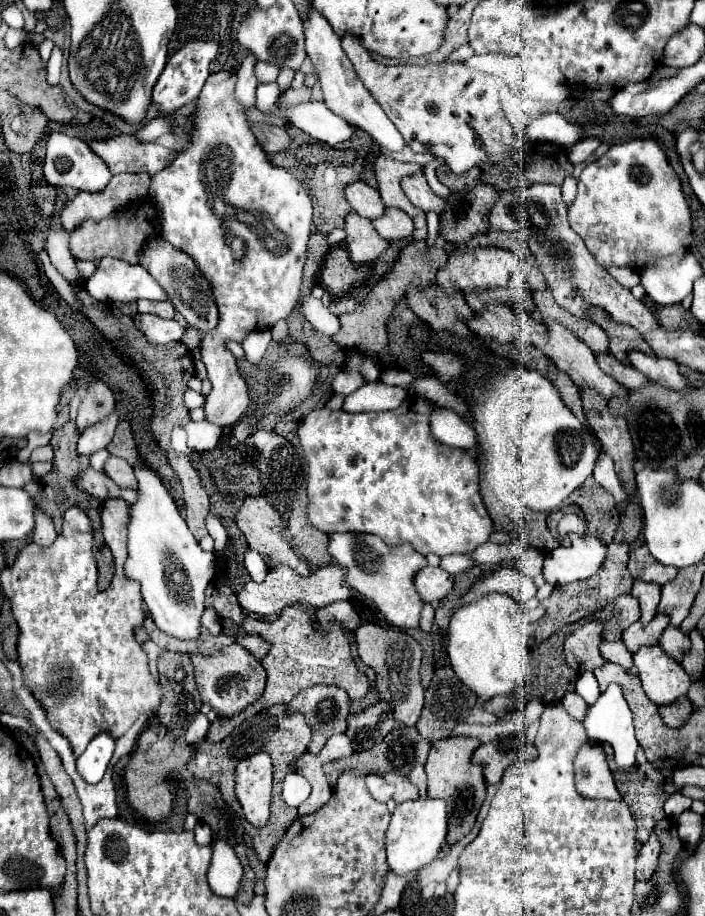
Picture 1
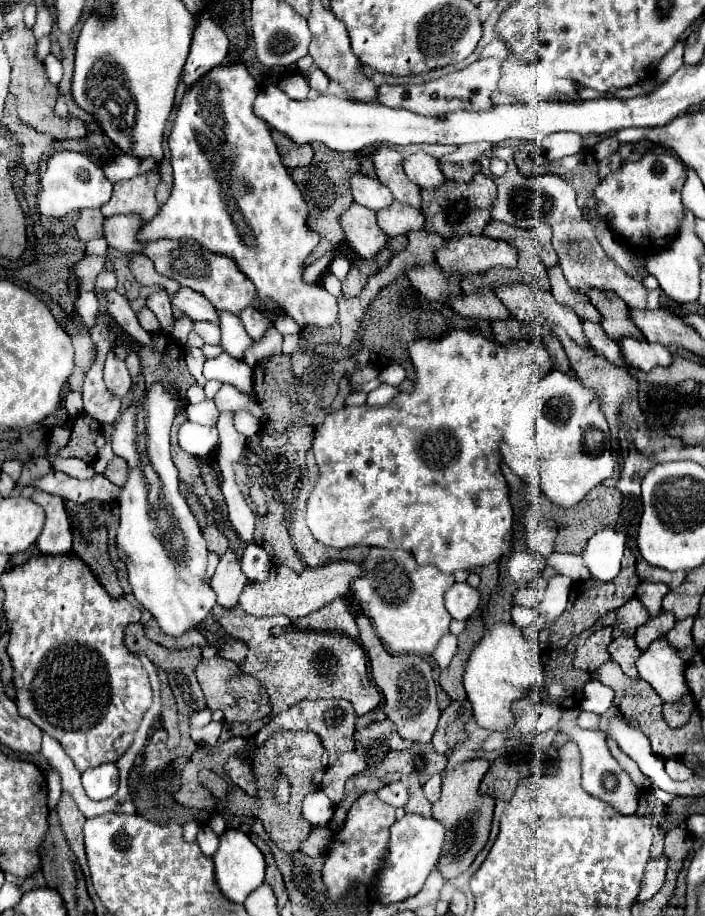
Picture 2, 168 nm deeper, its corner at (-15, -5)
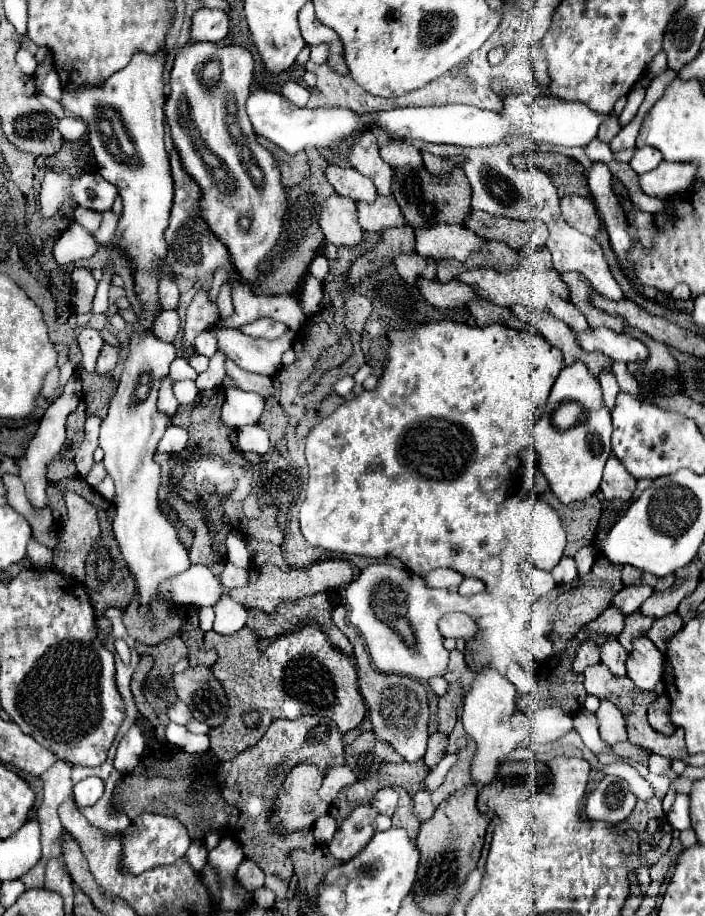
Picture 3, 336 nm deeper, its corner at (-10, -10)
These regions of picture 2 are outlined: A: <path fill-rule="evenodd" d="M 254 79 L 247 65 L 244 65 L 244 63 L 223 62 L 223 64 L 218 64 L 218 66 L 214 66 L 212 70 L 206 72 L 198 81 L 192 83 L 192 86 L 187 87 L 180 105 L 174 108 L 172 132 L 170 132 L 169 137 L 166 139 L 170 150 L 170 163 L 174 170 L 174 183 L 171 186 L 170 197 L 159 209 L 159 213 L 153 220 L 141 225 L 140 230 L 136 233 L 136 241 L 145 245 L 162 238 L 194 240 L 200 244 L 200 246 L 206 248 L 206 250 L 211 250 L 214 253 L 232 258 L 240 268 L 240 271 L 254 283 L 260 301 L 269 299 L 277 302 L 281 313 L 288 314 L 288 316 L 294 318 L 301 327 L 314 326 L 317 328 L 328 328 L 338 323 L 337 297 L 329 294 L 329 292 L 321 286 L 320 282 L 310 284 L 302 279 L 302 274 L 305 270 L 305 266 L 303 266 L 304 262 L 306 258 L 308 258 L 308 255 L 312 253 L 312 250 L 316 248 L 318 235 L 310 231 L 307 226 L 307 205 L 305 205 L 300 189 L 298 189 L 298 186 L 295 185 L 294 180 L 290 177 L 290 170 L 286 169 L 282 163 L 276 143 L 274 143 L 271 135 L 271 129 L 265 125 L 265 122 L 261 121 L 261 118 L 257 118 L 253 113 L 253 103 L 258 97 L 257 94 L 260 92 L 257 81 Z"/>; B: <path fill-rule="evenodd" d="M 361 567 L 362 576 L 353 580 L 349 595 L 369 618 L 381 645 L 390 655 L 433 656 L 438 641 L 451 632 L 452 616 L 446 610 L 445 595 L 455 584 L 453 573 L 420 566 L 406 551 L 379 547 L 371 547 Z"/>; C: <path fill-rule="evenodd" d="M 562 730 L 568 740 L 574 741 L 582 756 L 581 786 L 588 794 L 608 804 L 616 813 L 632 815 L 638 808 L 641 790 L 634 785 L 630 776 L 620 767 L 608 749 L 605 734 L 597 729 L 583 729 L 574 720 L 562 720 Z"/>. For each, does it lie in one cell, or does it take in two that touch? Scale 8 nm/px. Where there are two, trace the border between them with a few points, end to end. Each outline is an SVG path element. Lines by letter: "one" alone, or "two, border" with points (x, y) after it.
A: one
B: one
C: one

